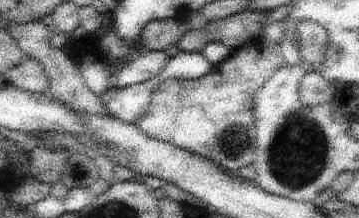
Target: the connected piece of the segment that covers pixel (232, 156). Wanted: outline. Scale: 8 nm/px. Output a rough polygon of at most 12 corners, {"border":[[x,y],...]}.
{"border":[[253,38],[199,79],[161,83],[138,126],[235,174],[256,93],[287,65]]}

